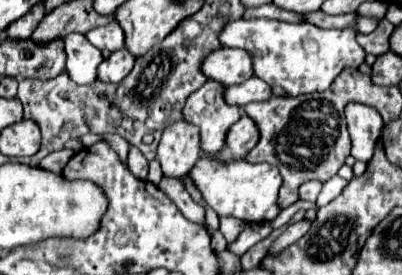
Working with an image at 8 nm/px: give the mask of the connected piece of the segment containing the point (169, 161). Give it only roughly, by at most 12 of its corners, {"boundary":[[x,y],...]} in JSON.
{"boundary":[[180,120],[158,144],[166,178],[182,178],[200,156],[196,126]]}

